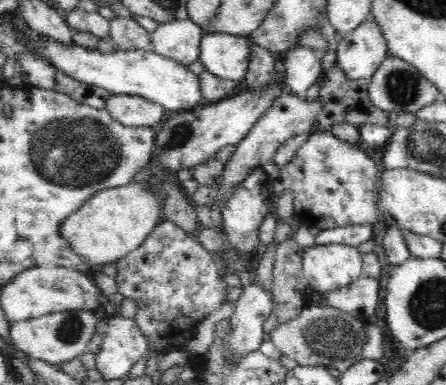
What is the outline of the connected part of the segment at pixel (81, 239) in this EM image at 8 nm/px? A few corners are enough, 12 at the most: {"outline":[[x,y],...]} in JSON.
{"outline":[[135,183],[91,195],[59,235],[91,267],[157,227],[163,199]]}

